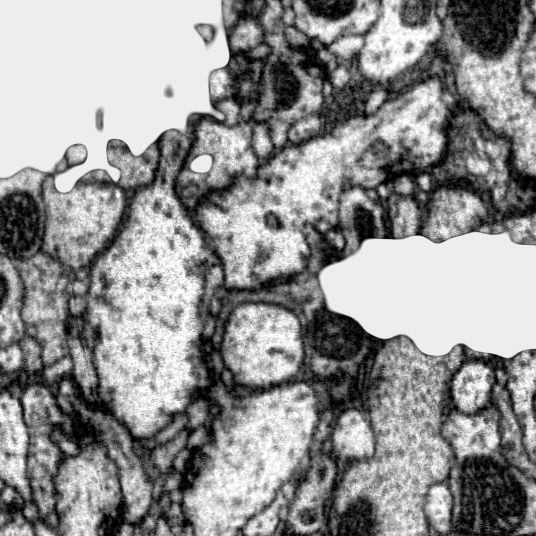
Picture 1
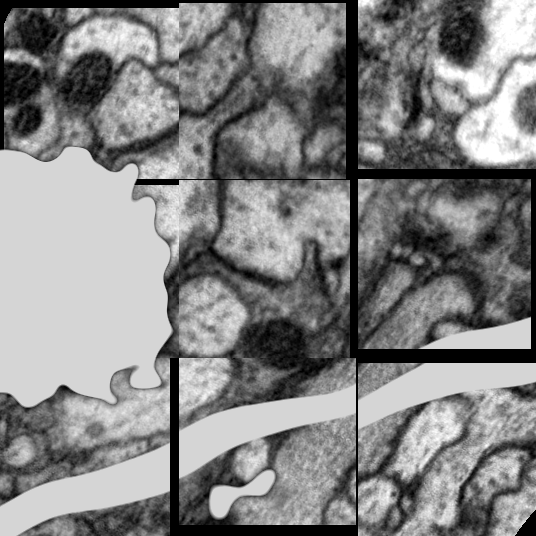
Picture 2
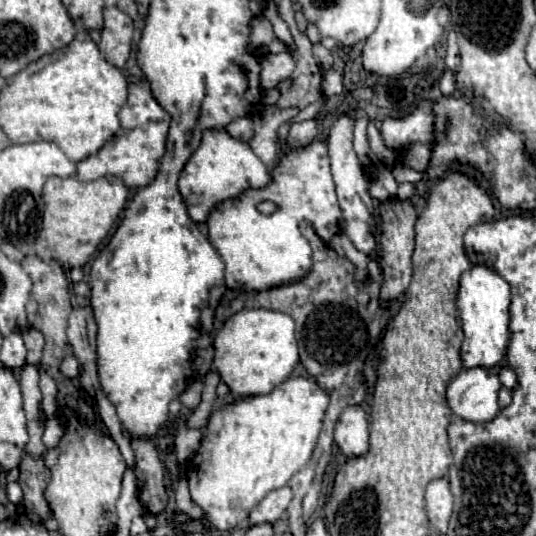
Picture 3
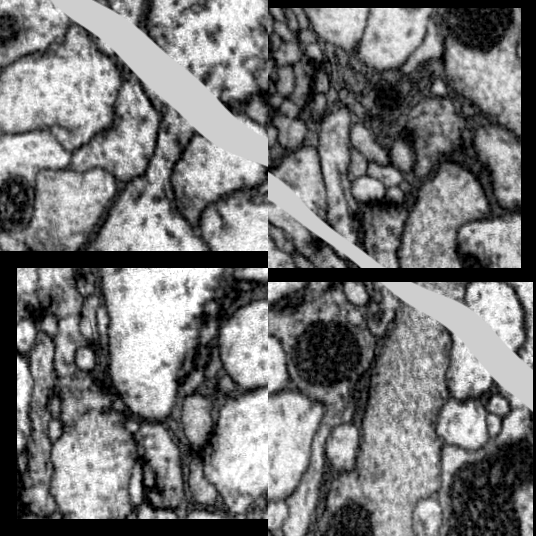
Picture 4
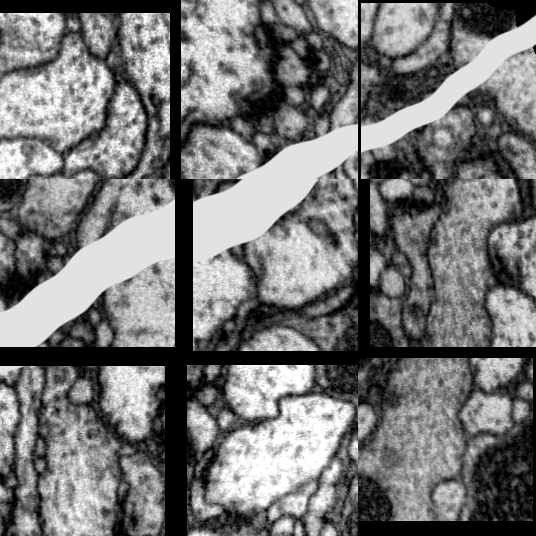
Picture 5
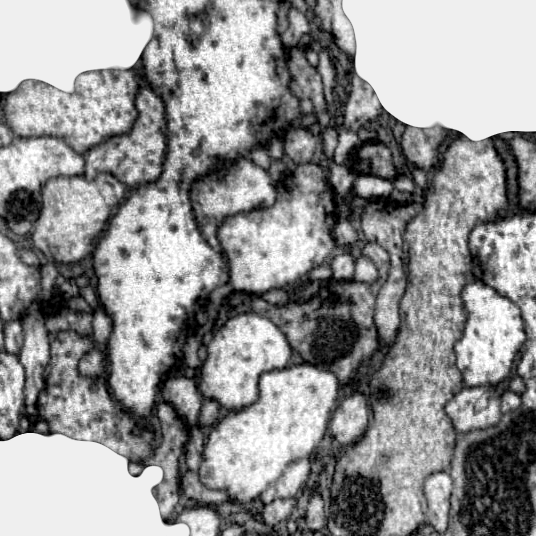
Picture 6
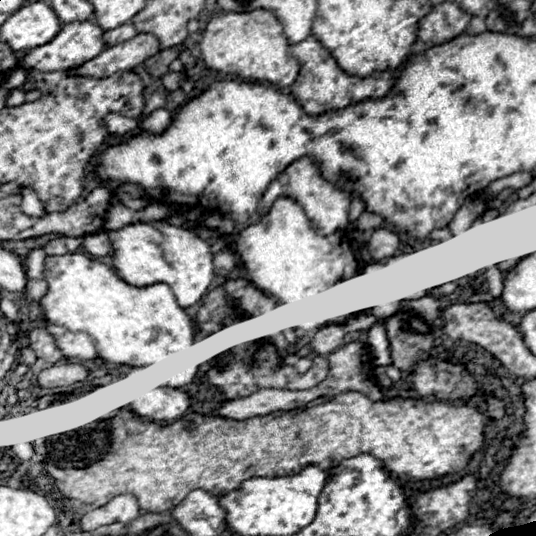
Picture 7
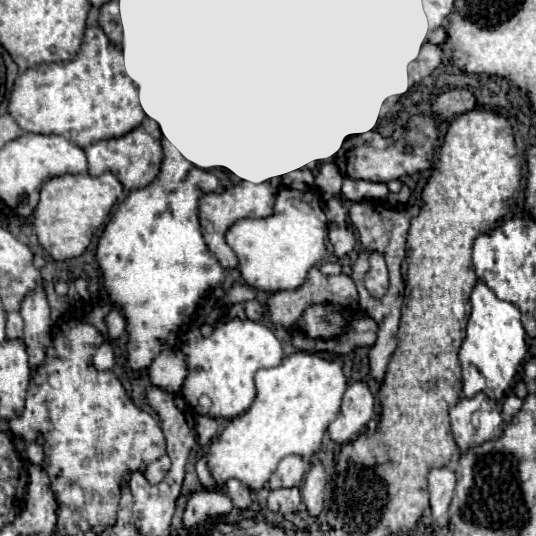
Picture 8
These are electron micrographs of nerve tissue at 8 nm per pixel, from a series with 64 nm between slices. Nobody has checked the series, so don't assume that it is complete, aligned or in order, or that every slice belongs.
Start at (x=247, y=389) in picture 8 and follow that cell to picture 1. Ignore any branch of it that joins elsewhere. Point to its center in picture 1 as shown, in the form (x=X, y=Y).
(x=262, y=344)

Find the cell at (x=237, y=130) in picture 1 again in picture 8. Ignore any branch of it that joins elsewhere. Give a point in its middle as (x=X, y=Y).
(x=253, y=199)

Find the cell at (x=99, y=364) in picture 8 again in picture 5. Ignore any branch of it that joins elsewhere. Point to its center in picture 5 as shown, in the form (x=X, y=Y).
(x=81, y=393)

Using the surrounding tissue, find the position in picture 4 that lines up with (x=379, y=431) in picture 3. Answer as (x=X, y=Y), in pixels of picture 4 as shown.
(x=370, y=450)

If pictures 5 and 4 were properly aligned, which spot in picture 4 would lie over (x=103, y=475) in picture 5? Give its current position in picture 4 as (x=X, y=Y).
(x=119, y=447)

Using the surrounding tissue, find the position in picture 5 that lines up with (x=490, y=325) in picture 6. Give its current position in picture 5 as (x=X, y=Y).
(x=516, y=335)

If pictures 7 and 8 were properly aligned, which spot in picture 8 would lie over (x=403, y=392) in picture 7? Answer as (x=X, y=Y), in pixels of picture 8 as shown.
(x=422, y=181)

